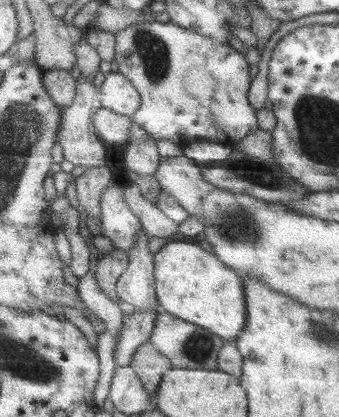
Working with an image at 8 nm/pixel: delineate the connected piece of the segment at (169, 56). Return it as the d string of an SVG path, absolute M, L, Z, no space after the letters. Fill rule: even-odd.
M161 17L130 25L116 34L115 60L118 71L128 77L142 95L142 106L133 120L155 140L167 139L185 147L190 141L204 139L233 147L247 134L260 128L258 110L248 96L253 79L250 63L233 46L217 43L212 37L205 37Z

